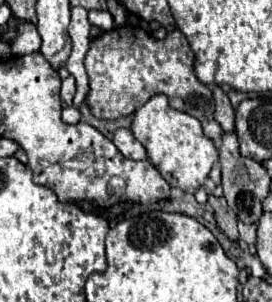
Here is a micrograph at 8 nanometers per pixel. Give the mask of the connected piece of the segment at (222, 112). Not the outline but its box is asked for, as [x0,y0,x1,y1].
[212,85,234,133]

